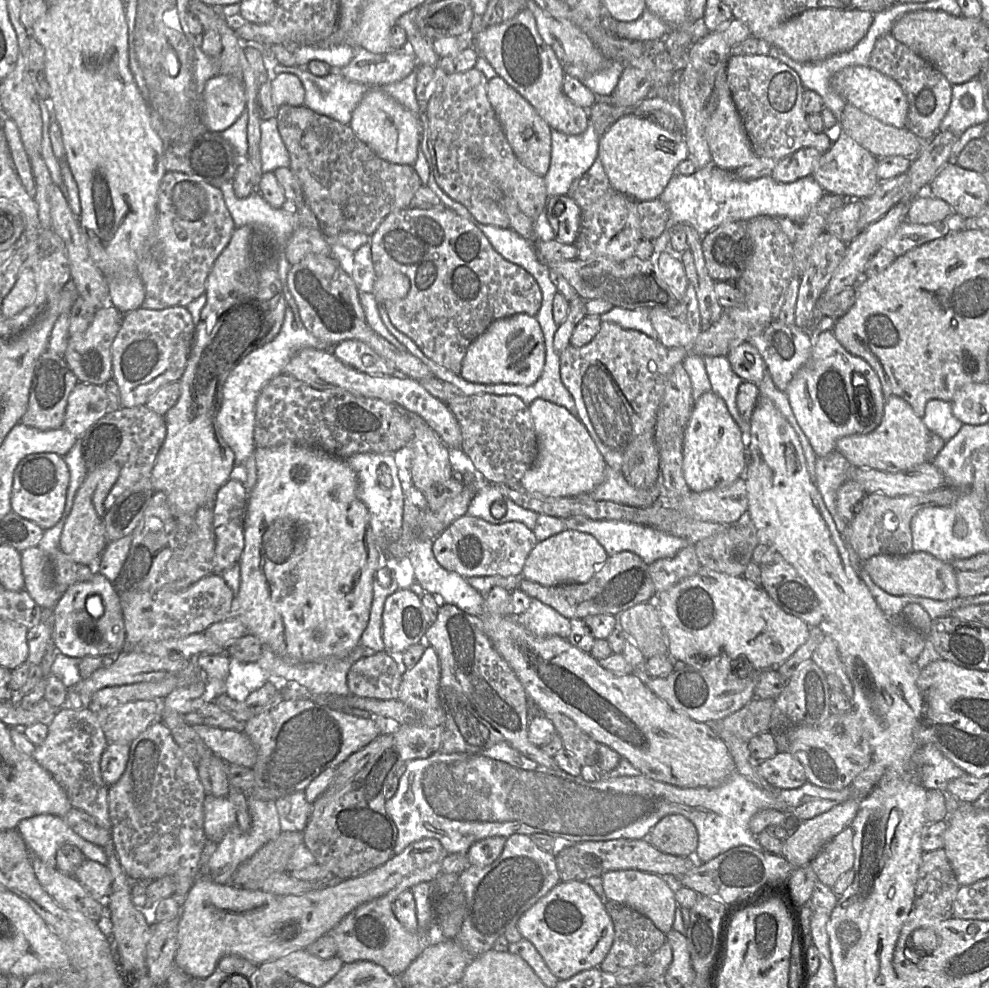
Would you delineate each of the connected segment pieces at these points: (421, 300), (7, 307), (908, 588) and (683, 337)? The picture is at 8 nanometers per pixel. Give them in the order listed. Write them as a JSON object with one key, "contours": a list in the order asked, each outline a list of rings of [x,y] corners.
{"contours":[[[[406,208],[389,214],[379,225],[375,233],[370,237],[372,261],[377,277],[402,273],[408,277],[410,289],[408,294],[398,300],[386,301],[384,304],[392,324],[402,333],[412,339],[419,349],[430,359],[440,366],[450,370],[456,375],[460,375],[462,361],[469,345],[481,334],[483,334],[490,324],[498,319],[513,316],[515,314],[528,314],[536,316],[542,304],[542,291],[535,278],[521,266],[504,259],[490,244],[484,233],[469,220],[461,217],[450,208],[442,209],[415,209]]],[[[31,269],[22,270],[19,277],[5,297],[2,311],[6,317],[13,317],[31,305],[36,298],[36,284]]],[[[927,552],[900,555],[875,555],[862,561],[872,581],[882,590],[895,596],[920,596],[934,600],[950,600],[958,597],[956,570]]],[[[688,283],[684,297],[670,309],[650,308],[649,318],[666,347],[690,347],[701,332],[701,319],[694,287]]]]}

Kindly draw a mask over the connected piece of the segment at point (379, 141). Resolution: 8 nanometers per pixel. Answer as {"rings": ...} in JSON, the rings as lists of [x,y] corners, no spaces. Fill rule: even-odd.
{"rings":[[[380,91],[365,94],[354,109],[349,126],[380,158],[393,164],[414,165],[422,137],[420,119],[392,97]]]}

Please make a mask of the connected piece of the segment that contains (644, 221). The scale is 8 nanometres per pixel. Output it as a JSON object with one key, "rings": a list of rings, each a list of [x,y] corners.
{"rings":[[[660,200],[637,201],[642,240],[658,238],[670,226],[670,212]]]}

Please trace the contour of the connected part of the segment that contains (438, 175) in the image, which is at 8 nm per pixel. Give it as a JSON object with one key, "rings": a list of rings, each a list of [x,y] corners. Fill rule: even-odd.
{"rings":[[[475,67],[460,73],[446,73],[435,68],[432,92],[427,103],[429,119],[428,150],[432,160],[432,170],[437,185],[451,199],[462,204],[474,218],[486,225],[510,228],[509,218],[504,210],[504,199],[512,197],[519,209],[534,224],[542,212],[546,211],[549,196],[544,177],[526,168],[514,154],[487,96],[488,79]]]}

